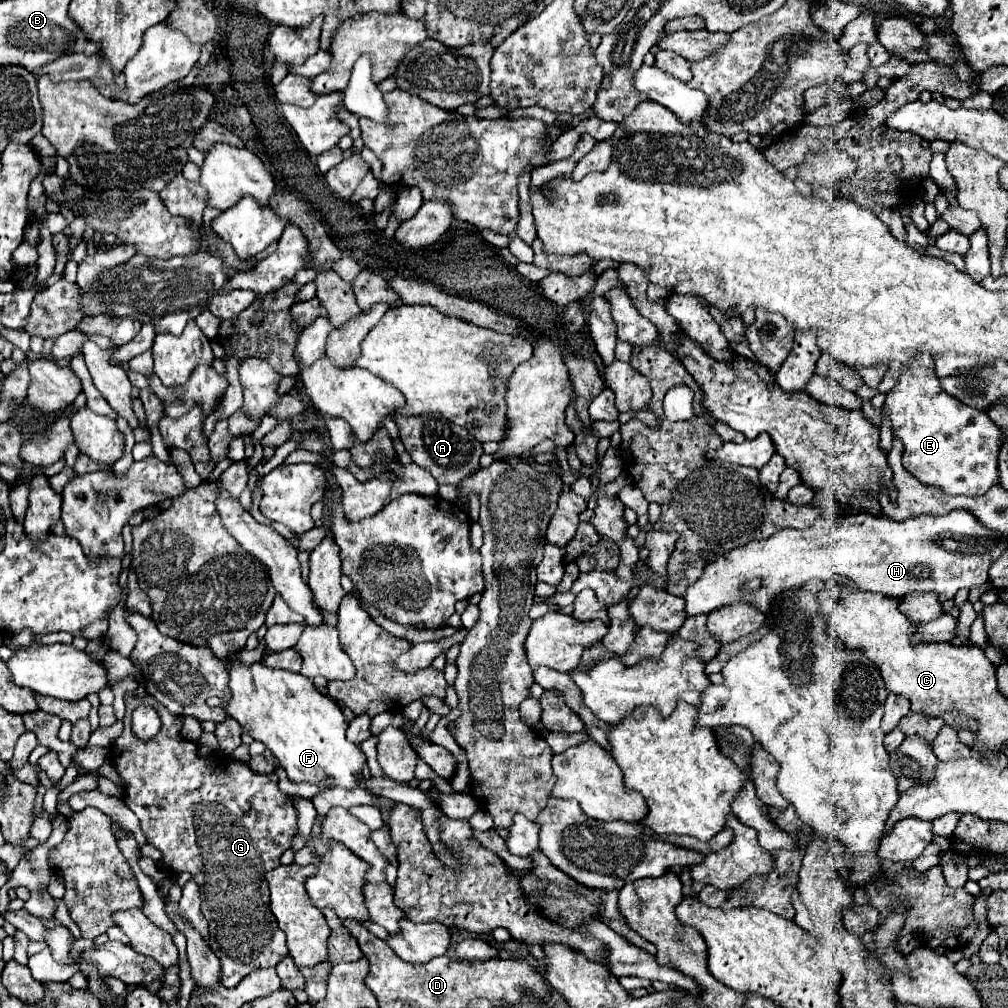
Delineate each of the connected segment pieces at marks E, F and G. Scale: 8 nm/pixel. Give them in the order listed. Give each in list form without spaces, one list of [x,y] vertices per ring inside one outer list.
[[[927,350],[917,352],[915,356],[905,360],[904,370],[908,372],[903,372],[899,376],[897,386],[893,388],[893,392],[887,394],[885,400],[885,408],[889,410],[889,418],[893,424],[893,436],[899,438],[905,446],[903,466],[923,484],[937,486],[953,496],[983,496],[991,486],[999,484],[997,452],[1003,444],[1003,440],[999,438],[999,426],[993,420],[989,420],[985,410],[969,408],[967,404],[961,404],[957,398],[941,390],[934,360]]]
[[[237,652],[227,656],[227,668],[231,696],[229,700],[209,698],[209,706],[225,708],[225,712],[241,724],[245,734],[249,732],[253,740],[263,742],[279,758],[289,780],[311,782],[325,788],[329,778],[333,778],[333,786],[357,786],[355,776],[367,758],[359,746],[345,738],[347,722],[333,698],[321,694],[313,680],[301,674],[265,668],[261,662],[247,666],[237,658]]]
[[[127,692],[125,694],[125,702],[127,702],[127,714],[123,718],[123,734],[113,742],[111,746],[111,762],[115,764],[119,776],[127,782],[127,788],[125,788],[125,804],[137,814],[137,818],[141,820],[141,830],[143,834],[147,836],[149,844],[153,844],[155,848],[159,848],[163,852],[163,860],[161,864],[169,870],[169,872],[175,872],[175,874],[181,874],[181,872],[191,872],[193,874],[193,880],[201,886],[201,912],[203,916],[209,920],[209,946],[211,950],[215,952],[215,956],[219,958],[221,962],[221,984],[223,986],[237,986],[249,972],[257,970],[257,968],[265,968],[269,966],[269,960],[281,960],[287,956],[287,944],[285,944],[285,934],[281,932],[281,928],[277,926],[277,920],[275,916],[271,914],[269,910],[269,888],[267,888],[267,880],[265,880],[265,874],[273,868],[279,866],[279,856],[291,848],[291,840],[295,838],[297,834],[297,810],[293,806],[293,796],[287,796],[283,794],[279,788],[277,788],[277,774],[257,774],[253,772],[247,764],[243,762],[237,762],[235,758],[231,758],[229,754],[223,754],[223,752],[213,752],[209,756],[201,756],[199,754],[199,748],[195,742],[189,742],[181,736],[181,724],[183,724],[183,716],[173,716],[165,706],[153,702],[151,706],[159,712],[161,720],[163,720],[163,726],[159,730],[159,734],[149,740],[149,742],[141,742],[133,732],[131,732],[131,710],[133,710],[133,704],[137,704],[137,698],[135,694]]]

